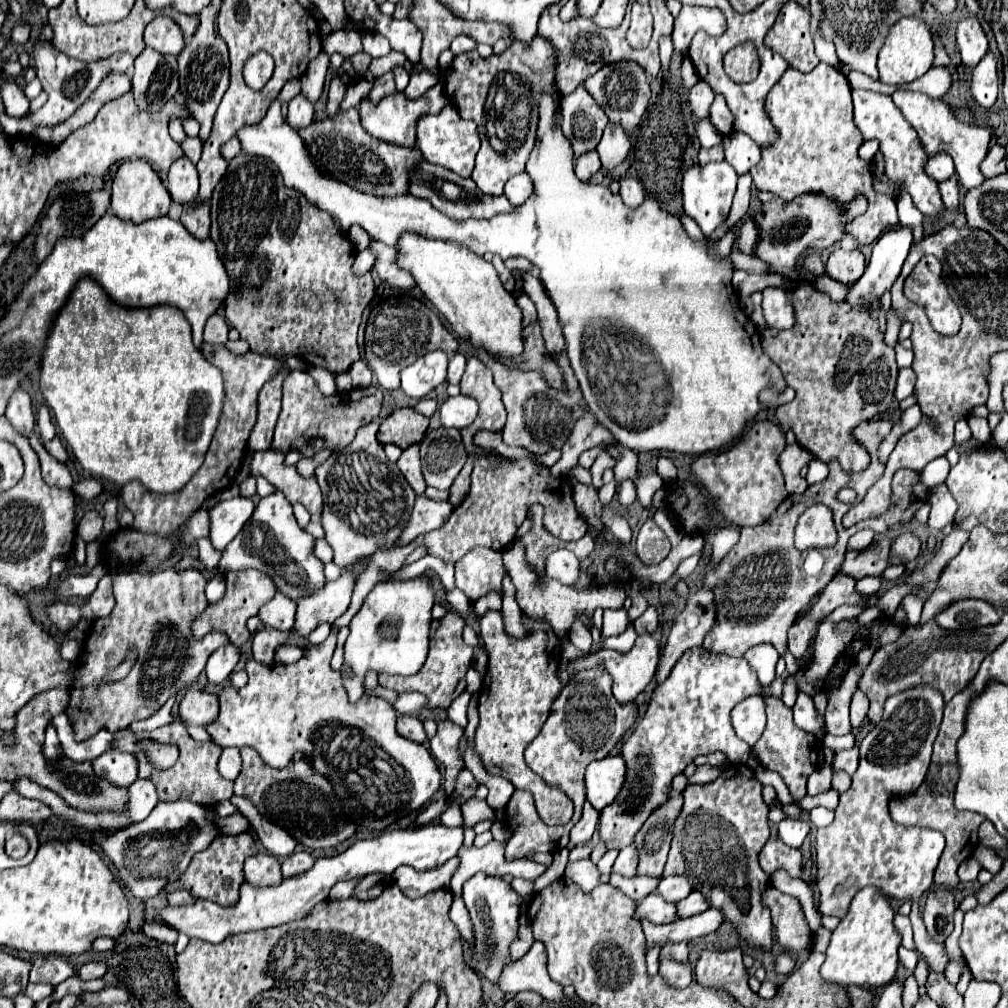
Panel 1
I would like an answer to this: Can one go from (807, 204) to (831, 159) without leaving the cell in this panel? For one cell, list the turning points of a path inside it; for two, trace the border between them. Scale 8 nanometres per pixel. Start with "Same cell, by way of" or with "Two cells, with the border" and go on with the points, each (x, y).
Two cells, with the border (776, 197), (790, 202), (803, 194), (815, 194), (825, 198), (836, 198), (840, 203), (844, 204), (851, 201), (858, 194)

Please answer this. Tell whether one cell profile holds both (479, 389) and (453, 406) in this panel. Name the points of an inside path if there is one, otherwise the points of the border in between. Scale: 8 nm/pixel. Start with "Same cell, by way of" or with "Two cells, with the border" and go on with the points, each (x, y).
Two cells, with the border (460, 430), (472, 424), (479, 413), (477, 401), (469, 395), (461, 394)

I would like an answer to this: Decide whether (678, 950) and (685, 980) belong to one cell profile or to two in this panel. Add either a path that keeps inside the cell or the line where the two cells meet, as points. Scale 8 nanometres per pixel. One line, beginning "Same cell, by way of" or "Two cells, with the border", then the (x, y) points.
Two cells, with the border (660, 961), (664, 960), (665, 956), (671, 956), (673, 960), (679, 960), (680, 963), (689, 964)

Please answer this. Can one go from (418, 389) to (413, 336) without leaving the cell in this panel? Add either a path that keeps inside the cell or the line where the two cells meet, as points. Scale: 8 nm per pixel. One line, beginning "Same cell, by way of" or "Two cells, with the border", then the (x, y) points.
Two cells, with the border (401, 388), (400, 371), (404, 370), (408, 365), (415, 363), (416, 359), (437, 350), (445, 351), (450, 355)

